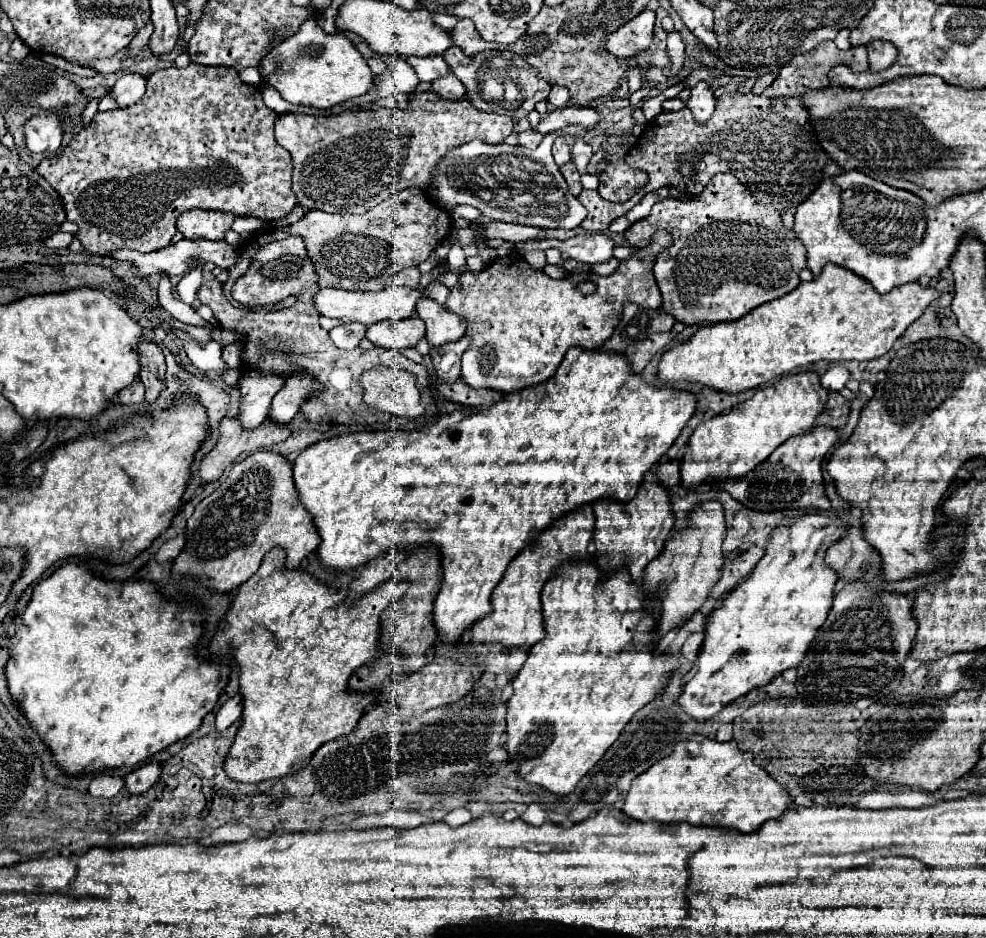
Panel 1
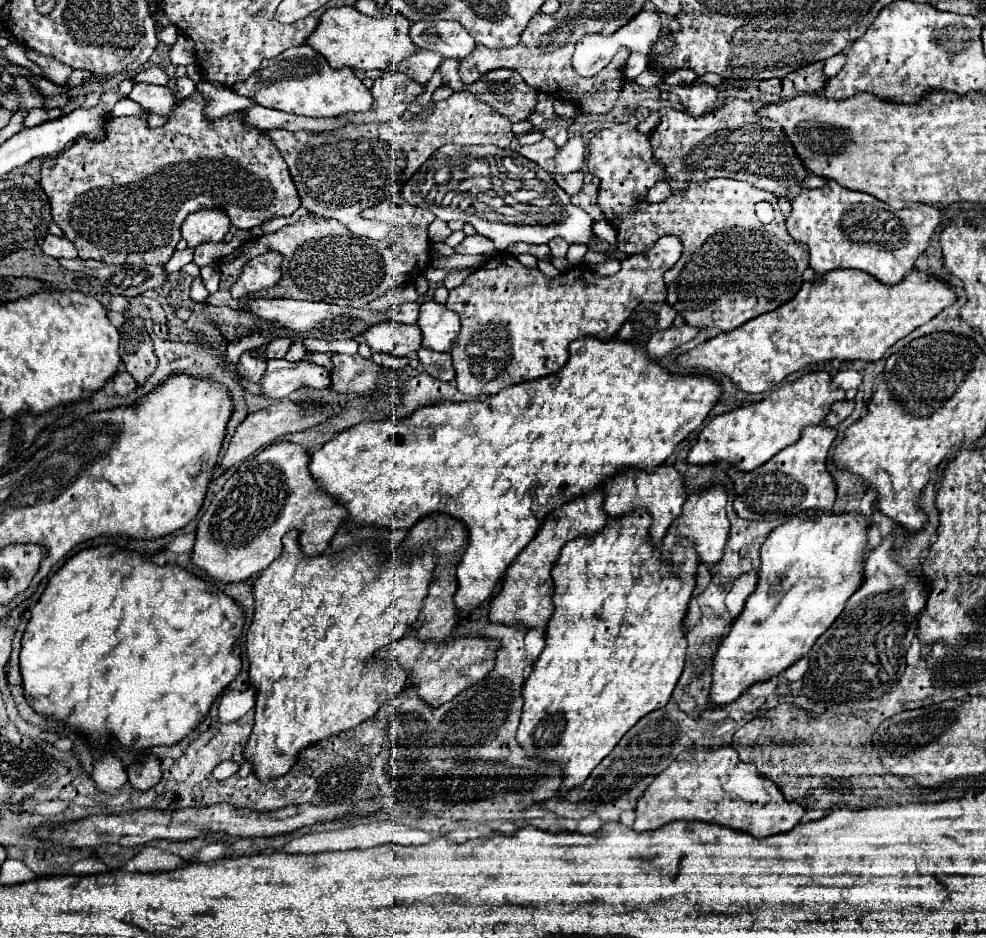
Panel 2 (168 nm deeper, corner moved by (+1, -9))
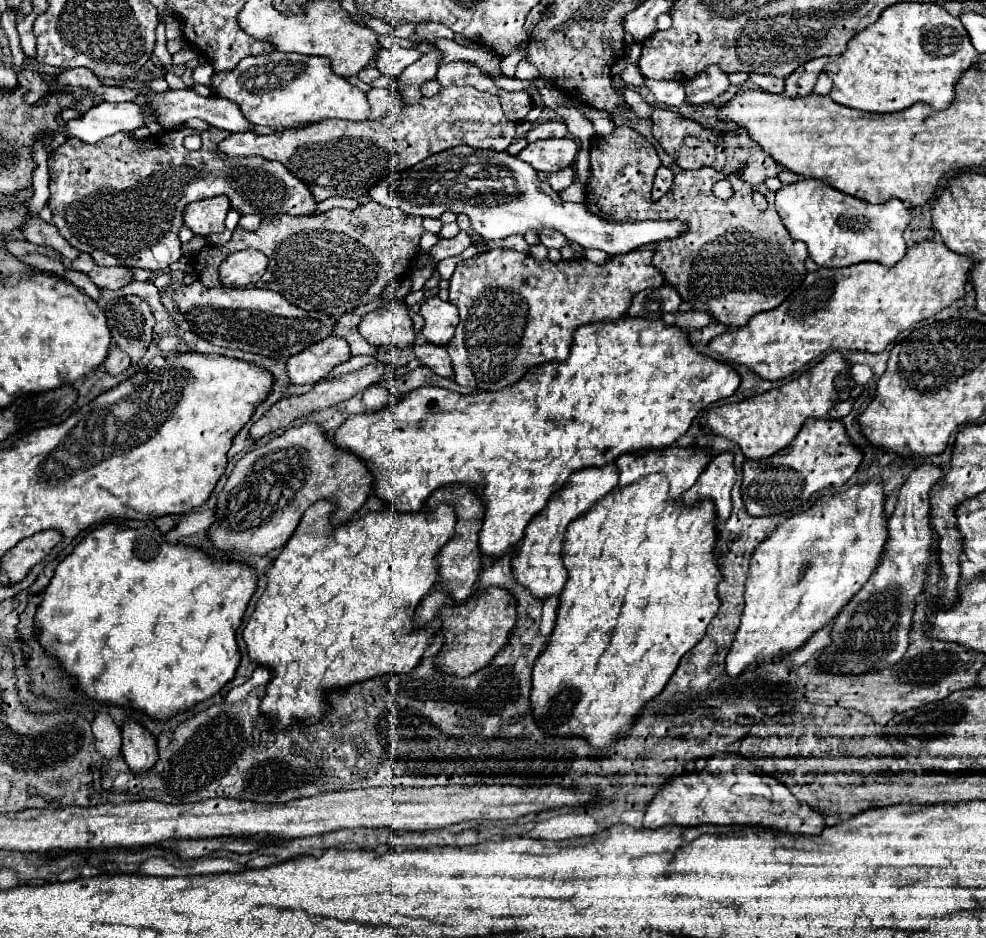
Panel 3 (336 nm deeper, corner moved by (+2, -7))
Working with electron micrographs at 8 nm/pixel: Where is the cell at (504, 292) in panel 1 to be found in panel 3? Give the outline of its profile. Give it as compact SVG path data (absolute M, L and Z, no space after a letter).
M495 248L471 260L459 262L449 286L449 302L459 308L459 324L447 352L453 362L455 382L473 390L501 390L521 380L531 368L545 362L565 362L573 332L583 324L617 320L627 314L631 298L647 288L663 284L661 272L651 264L653 250L641 248L633 254L619 254L597 266L585 258L561 262L537 262L531 254Z

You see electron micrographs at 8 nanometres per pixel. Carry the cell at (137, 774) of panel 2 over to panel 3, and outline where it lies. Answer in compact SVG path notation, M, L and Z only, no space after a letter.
M133 720L125 722L121 736L123 736L121 750L123 750L123 758L125 758L127 766L135 774L147 774L157 762L155 738Z

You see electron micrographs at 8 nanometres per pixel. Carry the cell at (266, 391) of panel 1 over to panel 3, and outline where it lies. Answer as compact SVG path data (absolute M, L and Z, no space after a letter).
M329 336L323 342L313 344L301 354L287 360L287 376L291 384L315 384L333 366L349 360L349 344L339 336Z

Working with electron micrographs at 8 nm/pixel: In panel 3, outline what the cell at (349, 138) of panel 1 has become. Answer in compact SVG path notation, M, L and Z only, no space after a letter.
M447 86L437 96L423 98L421 104L405 106L405 110L397 116L379 118L373 122L325 120L299 130L275 132L271 136L239 132L221 142L219 150L227 156L255 154L267 160L279 160L311 190L317 202L323 202L333 196L361 200L369 194L369 188L381 182L381 178L403 172L431 154L457 144L505 150L513 140L515 122L505 118L497 96L479 92L473 86Z

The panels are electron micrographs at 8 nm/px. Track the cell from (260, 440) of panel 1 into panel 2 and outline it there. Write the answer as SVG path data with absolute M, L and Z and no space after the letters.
M278 400L278 402L274 402L272 406L250 414L250 416L238 426L238 430L236 430L234 436L232 436L230 448L226 450L226 454L224 454L224 458L222 458L222 466L224 466L224 468L230 468L230 466L246 460L248 456L256 454L258 450L266 448L270 442L274 444L274 442L280 440L284 434L302 432L302 430L306 430L306 428L312 428L312 426L316 426L316 424L322 424L328 416L332 416L332 412L330 412L326 406L322 406L322 408L318 406L318 410L314 410L312 414L306 414L306 412L302 412L302 404L290 402L290 400Z

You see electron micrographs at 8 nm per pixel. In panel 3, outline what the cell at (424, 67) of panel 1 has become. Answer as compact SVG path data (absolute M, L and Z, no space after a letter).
M381 48L375 56L377 68L391 78L397 78L401 74L403 68L407 68L409 64L417 62L423 56L423 52L415 50L415 48L393 48L393 50L385 50Z

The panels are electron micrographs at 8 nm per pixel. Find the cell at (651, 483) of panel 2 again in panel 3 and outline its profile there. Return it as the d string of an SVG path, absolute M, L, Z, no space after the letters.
M671 444L667 446L665 450L655 450L655 452L635 452L635 454L623 454L621 458L615 460L615 466L617 466L617 472L619 472L619 488L623 486L629 486L631 482L637 482L645 476L651 476L651 474L661 474L669 480L671 488L669 488L669 496L671 498L679 498L685 490L689 490L699 474L705 470L709 462L709 454L707 452L701 452L693 446L679 446L679 444Z

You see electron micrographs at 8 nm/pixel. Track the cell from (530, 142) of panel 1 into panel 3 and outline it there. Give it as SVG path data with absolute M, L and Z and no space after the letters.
M547 138L527 144L519 152L519 158L529 162L539 172L557 172L569 168L577 158L579 146L573 138Z

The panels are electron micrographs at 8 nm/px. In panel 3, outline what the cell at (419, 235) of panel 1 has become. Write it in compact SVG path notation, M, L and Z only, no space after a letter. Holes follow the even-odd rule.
M373 200L359 204L355 210L331 208L327 212L313 216L289 216L289 214L269 216L261 220L261 226L255 232L245 232L237 228L233 232L233 238L225 246L219 248L205 246L199 254L195 254L193 264L199 280L206 288L219 287L221 286L219 266L229 254L246 248L261 250L269 258L269 270L257 283L249 287L279 292L283 298L287 298L291 304L303 310L319 310L339 318L341 314L355 310L361 304L369 304L371 300L377 300L389 282L393 282L399 276L405 276L411 270L413 260L419 252L419 238L425 232L421 222L423 222L421 216L409 216L397 208L387 208ZM359 224L367 224L367 230L359 232L357 230Z

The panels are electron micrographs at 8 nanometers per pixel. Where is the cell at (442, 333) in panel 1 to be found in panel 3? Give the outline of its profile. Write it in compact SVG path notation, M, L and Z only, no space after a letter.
M431 296L421 304L419 314L425 320L421 334L427 338L427 342L445 346L453 338L459 314L451 302L443 302L437 296Z

